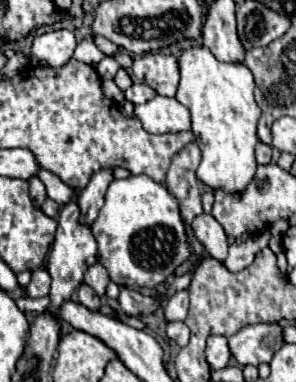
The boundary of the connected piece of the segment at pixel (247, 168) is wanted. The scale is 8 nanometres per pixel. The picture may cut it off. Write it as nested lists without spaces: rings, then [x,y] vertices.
[[[196,45],[184,49],[178,57],[180,85],[176,99],[192,113],[192,133],[198,139],[202,161],[196,169],[196,177],[212,189],[224,189],[238,193],[246,189],[256,173],[254,147],[258,143],[256,123],[260,119],[260,107],[254,101],[254,79],[244,63],[222,63],[208,47]]]

